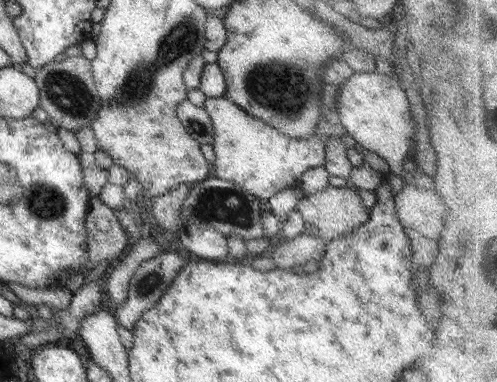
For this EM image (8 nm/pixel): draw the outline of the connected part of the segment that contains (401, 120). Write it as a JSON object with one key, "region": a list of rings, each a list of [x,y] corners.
{"region":[[[376,71],[354,73],[342,84],[336,106],[335,112],[339,115],[340,124],[358,145],[383,158],[389,165],[390,173],[409,181],[409,173],[401,171],[400,166],[410,158],[411,139],[415,136],[415,119],[405,89],[397,77]]]}

